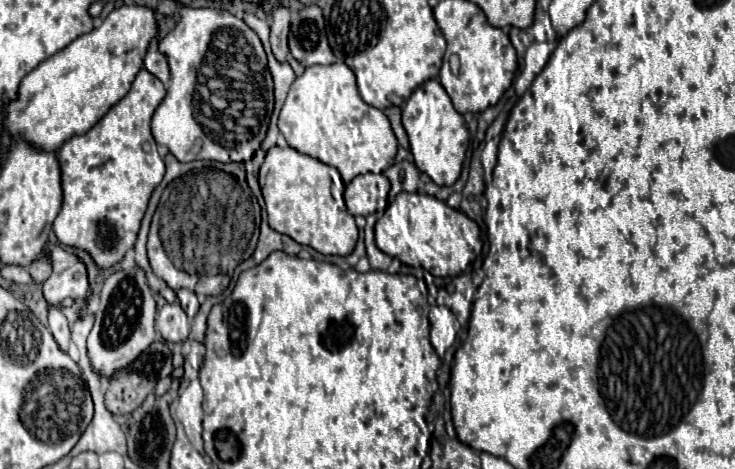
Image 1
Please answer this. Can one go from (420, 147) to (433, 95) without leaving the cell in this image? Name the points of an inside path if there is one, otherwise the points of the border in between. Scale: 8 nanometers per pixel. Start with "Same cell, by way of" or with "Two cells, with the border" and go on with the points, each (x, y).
Same cell, by way of (433, 122)

